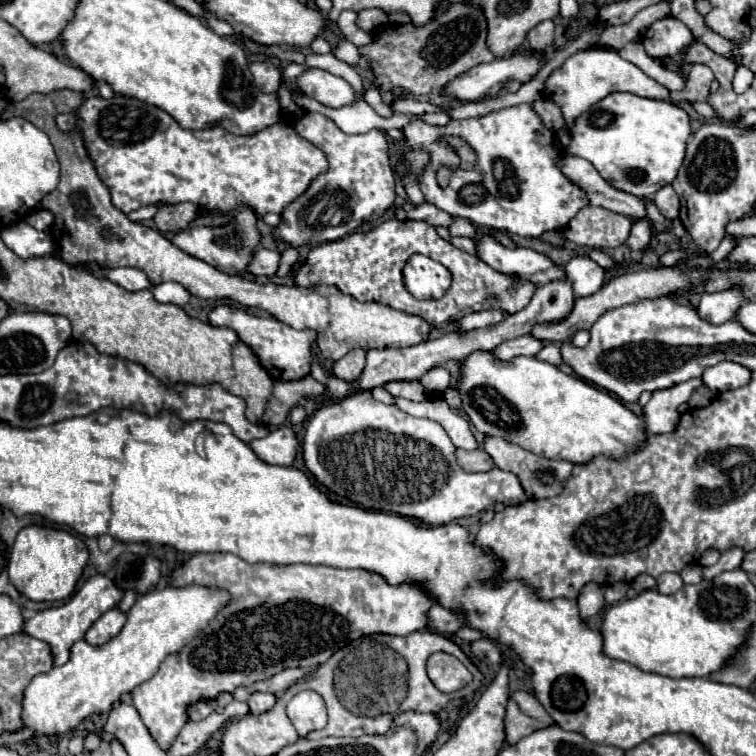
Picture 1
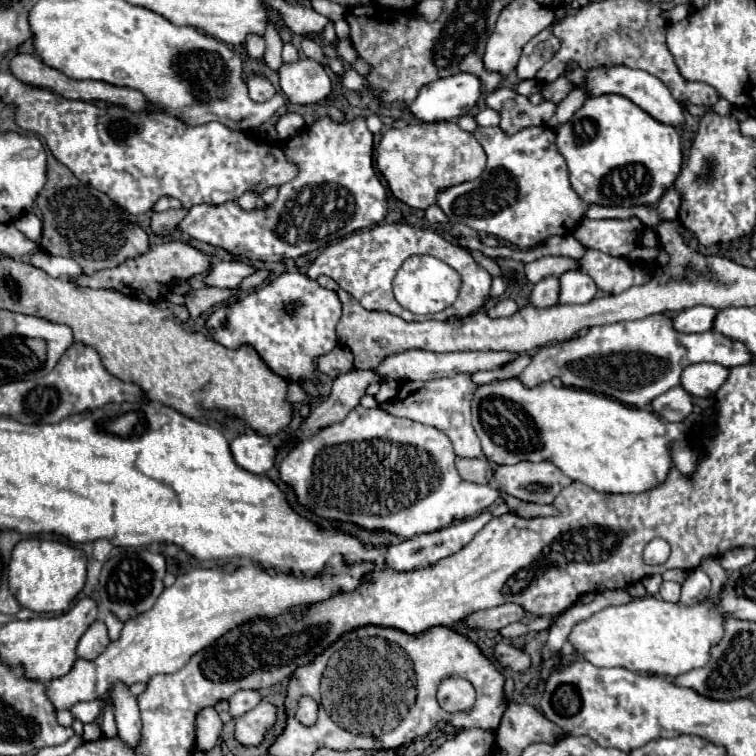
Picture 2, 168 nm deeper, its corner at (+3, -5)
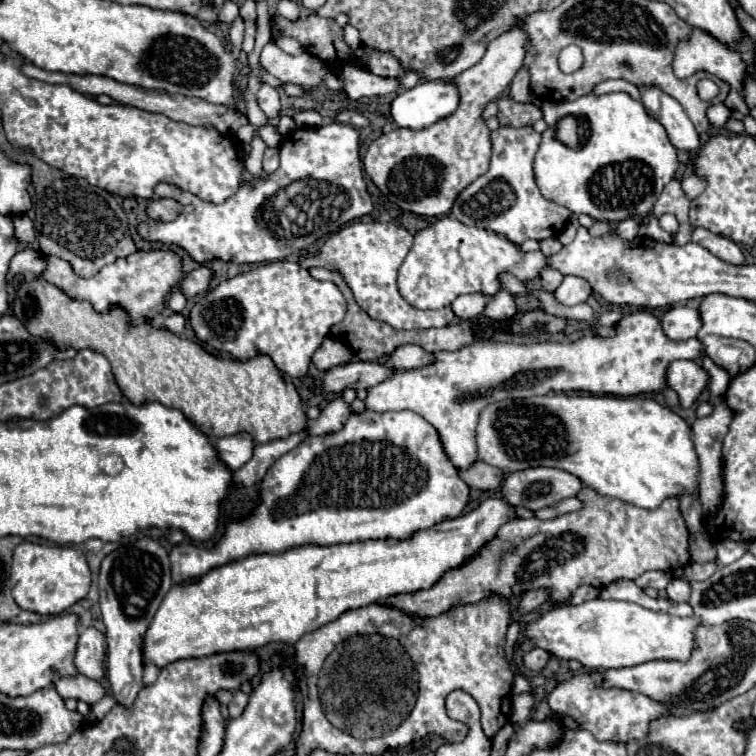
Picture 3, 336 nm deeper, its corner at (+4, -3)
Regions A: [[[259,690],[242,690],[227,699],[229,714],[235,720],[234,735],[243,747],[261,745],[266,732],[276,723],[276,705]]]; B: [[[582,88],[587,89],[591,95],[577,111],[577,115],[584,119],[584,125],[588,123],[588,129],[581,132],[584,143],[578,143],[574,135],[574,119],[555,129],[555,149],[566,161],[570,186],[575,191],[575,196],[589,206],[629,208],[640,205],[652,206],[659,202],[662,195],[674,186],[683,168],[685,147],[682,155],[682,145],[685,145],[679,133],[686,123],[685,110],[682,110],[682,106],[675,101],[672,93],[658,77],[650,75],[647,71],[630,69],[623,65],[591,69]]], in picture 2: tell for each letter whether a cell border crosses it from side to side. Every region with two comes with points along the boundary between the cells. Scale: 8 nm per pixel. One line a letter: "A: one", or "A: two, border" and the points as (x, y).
A: two, border (264, 698), (249, 710), (236, 720)
B: two, border (591, 96), (605, 93), (627, 96), (659, 122), (670, 124), (679, 129)

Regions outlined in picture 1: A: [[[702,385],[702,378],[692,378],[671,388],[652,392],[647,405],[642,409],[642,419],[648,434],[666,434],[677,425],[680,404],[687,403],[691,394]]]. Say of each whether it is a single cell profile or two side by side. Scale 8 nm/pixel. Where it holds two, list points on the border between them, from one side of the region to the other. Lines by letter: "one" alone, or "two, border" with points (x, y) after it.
A: one

